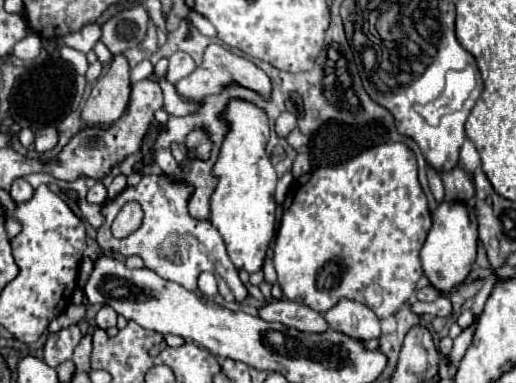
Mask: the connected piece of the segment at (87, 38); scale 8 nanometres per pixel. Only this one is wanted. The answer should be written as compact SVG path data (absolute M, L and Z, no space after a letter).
M97 22L85 24L81 30L77 30L75 34L67 34L63 38L59 38L59 44L69 44L71 48L79 50L79 52L89 52L101 38L101 26Z

